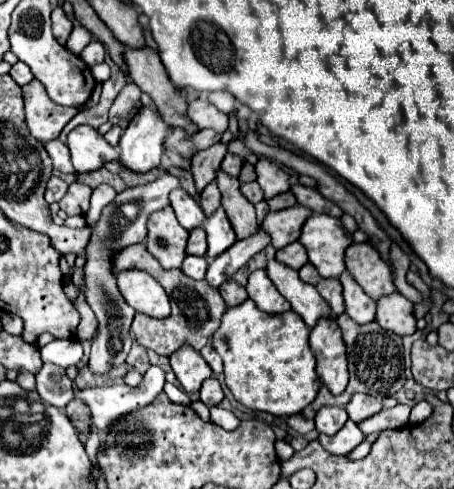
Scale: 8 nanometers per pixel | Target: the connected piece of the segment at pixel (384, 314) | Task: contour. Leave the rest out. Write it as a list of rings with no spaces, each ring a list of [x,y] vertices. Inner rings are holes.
[[[393,292],[377,302],[377,322],[399,336],[407,336],[415,332],[415,316],[413,302],[403,294]]]

